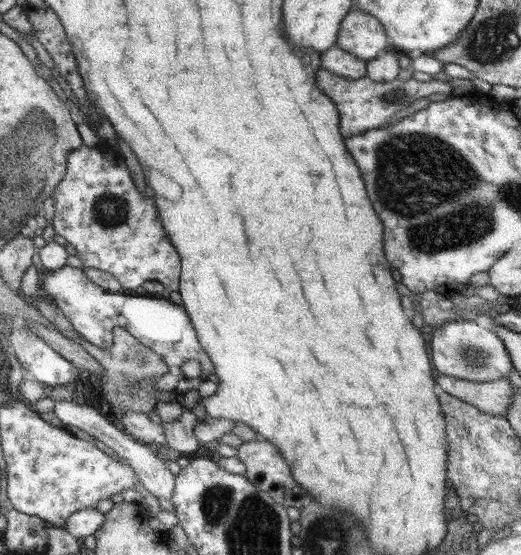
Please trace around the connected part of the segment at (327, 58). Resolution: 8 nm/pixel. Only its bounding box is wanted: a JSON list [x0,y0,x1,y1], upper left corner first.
[320,46,367,80]

